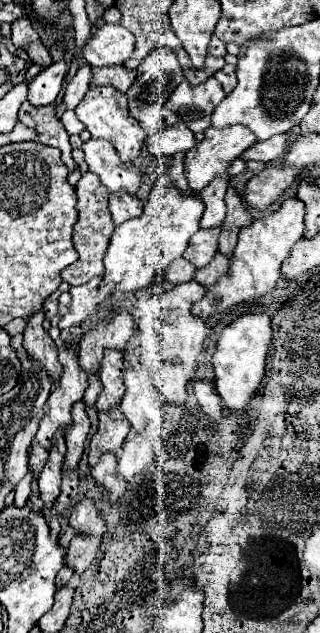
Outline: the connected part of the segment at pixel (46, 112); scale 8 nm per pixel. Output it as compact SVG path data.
M22 103L20 109L20 121L26 123L26 127L32 127L38 131L38 139L44 145L58 147L62 151L62 160L68 169L74 169L76 163L72 159L72 147L70 147L69 134L66 133L62 121L56 117L56 111L52 105L36 109L30 103Z

